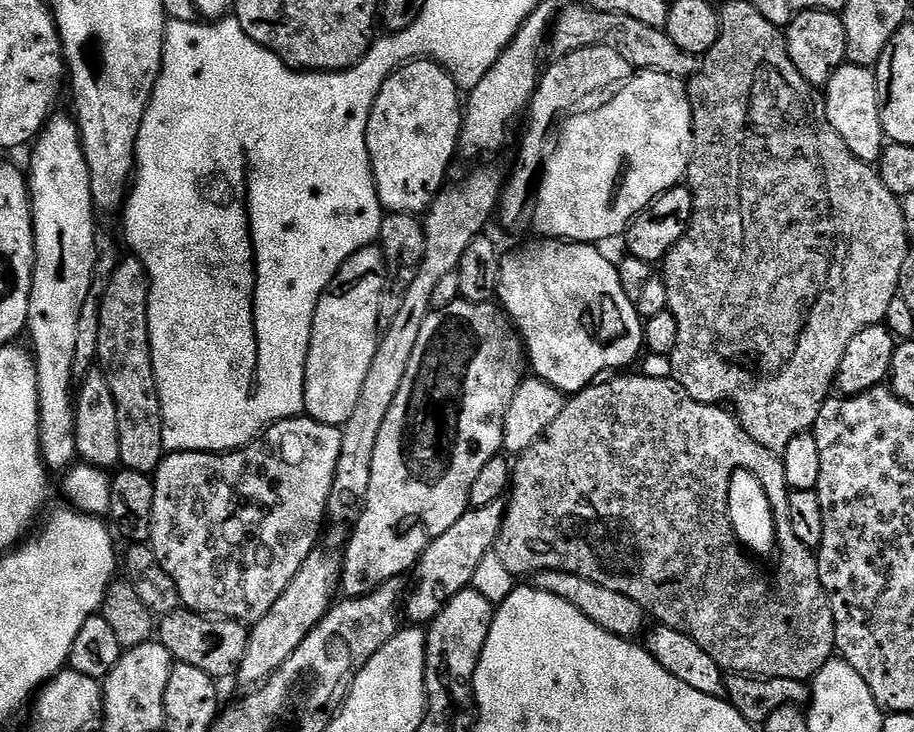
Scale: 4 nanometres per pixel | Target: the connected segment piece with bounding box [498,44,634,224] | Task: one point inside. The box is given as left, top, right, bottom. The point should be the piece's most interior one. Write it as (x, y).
(571, 80)

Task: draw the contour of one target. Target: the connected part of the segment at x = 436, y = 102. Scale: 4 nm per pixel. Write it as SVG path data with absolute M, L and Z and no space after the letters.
M413 60L410 66L393 72L378 90L372 109L368 111L368 129L364 131L364 137L380 206L389 213L423 213L434 190L445 183L444 175L452 164L452 155L457 155L460 142L462 100L456 95L458 90L451 79L443 71L426 66L423 60Z

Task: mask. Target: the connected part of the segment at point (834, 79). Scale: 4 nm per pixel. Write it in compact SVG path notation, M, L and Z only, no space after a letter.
M844 64L829 77L826 91L827 125L843 138L845 148L861 163L879 161L883 155L884 135L880 122L880 88L875 73L867 67Z

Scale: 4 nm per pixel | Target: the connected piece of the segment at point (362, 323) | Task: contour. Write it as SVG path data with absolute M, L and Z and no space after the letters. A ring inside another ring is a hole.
M365 246L342 265L332 283L320 294L314 310L312 329L306 337L308 357L304 360L304 412L319 424L342 426L350 418L352 404L358 398L360 384L366 378L366 370L376 353L378 311L386 291L384 266L386 267L386 259L381 249Z

